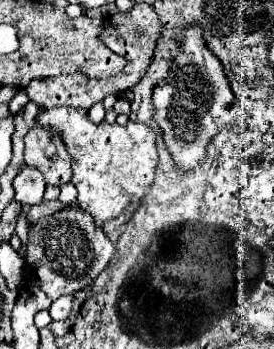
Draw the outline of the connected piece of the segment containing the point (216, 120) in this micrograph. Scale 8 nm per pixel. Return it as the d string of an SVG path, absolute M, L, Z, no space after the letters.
M185 29L181 53L173 59L169 77L153 89L155 121L163 129L163 141L171 151L175 165L189 173L205 159L207 143L237 117L237 99L223 73L219 59L203 43L203 31Z

